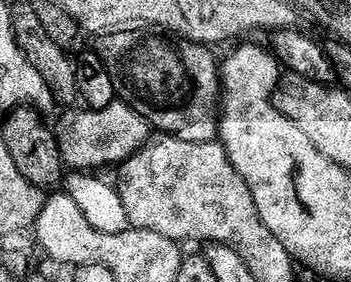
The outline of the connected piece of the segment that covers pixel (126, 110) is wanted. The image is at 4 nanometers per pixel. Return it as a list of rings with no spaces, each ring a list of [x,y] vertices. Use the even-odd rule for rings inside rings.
[[[114,102],[98,112],[84,110],[69,124],[60,137],[61,156],[73,170],[97,170],[108,164],[120,166],[132,159],[151,139],[151,125],[131,106]],[[150,132],[150,133],[149,133]]]

